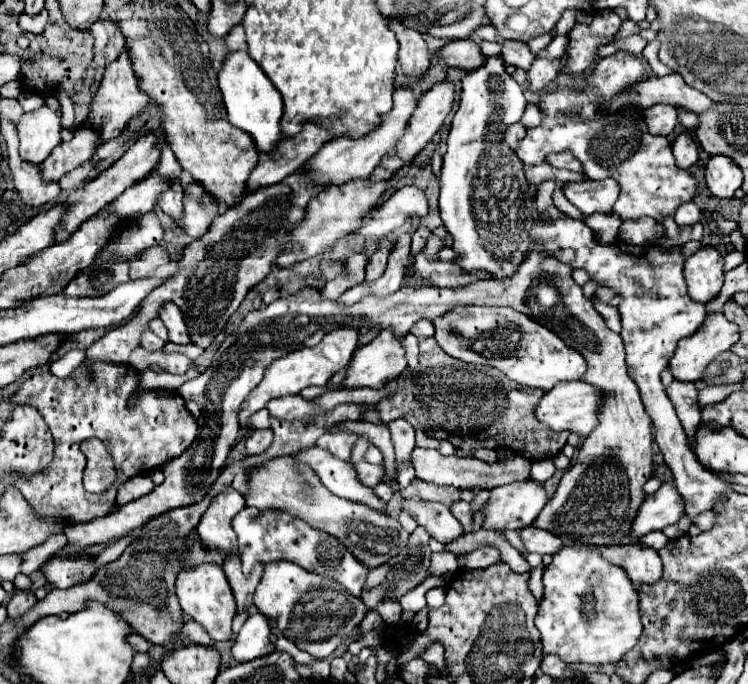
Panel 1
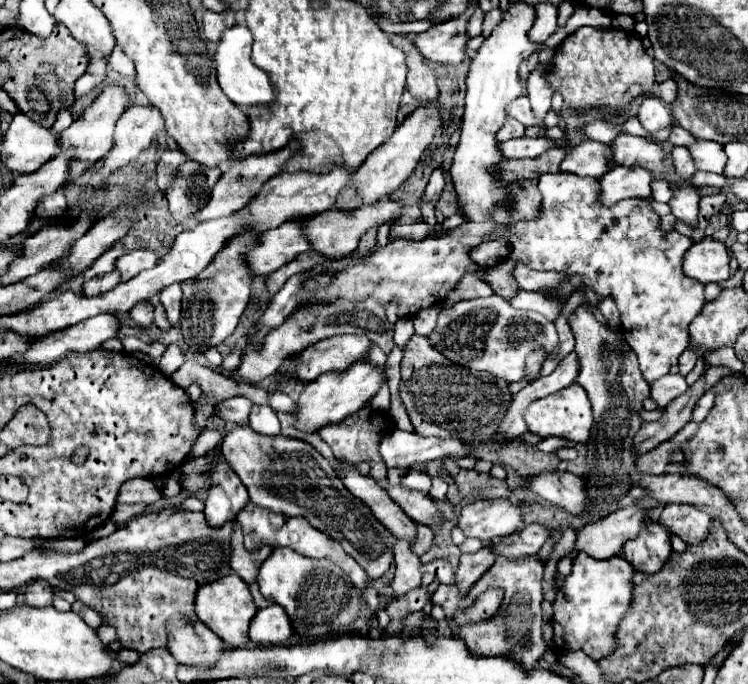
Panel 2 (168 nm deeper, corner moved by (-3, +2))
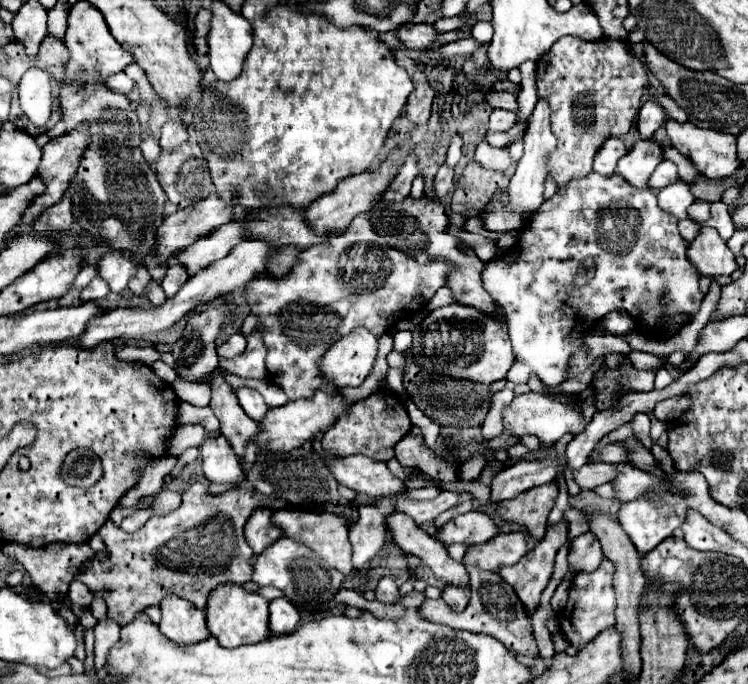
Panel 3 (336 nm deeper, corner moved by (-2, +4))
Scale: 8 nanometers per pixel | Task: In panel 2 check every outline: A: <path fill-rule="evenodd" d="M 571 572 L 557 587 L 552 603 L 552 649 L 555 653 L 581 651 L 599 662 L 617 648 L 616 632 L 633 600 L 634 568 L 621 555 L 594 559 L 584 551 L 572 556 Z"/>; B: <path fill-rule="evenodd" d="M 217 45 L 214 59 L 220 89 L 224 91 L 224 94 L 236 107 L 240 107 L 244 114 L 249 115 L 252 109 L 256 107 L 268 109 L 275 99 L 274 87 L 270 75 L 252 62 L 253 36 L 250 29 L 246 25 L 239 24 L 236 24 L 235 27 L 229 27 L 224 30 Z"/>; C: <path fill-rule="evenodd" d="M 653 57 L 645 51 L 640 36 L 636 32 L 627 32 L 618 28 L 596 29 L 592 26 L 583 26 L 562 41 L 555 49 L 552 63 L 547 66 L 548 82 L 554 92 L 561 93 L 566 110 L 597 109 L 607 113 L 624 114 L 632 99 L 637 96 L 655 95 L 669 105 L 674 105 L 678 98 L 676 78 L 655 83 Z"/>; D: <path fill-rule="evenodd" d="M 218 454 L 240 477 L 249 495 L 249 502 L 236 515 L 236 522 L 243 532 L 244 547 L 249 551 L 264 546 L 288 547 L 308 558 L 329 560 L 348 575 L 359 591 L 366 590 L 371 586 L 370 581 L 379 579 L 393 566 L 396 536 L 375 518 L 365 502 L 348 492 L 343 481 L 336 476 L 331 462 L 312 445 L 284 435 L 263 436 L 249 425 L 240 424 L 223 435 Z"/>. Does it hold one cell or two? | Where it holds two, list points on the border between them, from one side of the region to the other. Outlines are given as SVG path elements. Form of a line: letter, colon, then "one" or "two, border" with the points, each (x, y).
A: one
B: one
C: one
D: two, border (249, 501), (271, 511), (304, 517), (314, 527), (332, 537), (359, 564), (371, 580)

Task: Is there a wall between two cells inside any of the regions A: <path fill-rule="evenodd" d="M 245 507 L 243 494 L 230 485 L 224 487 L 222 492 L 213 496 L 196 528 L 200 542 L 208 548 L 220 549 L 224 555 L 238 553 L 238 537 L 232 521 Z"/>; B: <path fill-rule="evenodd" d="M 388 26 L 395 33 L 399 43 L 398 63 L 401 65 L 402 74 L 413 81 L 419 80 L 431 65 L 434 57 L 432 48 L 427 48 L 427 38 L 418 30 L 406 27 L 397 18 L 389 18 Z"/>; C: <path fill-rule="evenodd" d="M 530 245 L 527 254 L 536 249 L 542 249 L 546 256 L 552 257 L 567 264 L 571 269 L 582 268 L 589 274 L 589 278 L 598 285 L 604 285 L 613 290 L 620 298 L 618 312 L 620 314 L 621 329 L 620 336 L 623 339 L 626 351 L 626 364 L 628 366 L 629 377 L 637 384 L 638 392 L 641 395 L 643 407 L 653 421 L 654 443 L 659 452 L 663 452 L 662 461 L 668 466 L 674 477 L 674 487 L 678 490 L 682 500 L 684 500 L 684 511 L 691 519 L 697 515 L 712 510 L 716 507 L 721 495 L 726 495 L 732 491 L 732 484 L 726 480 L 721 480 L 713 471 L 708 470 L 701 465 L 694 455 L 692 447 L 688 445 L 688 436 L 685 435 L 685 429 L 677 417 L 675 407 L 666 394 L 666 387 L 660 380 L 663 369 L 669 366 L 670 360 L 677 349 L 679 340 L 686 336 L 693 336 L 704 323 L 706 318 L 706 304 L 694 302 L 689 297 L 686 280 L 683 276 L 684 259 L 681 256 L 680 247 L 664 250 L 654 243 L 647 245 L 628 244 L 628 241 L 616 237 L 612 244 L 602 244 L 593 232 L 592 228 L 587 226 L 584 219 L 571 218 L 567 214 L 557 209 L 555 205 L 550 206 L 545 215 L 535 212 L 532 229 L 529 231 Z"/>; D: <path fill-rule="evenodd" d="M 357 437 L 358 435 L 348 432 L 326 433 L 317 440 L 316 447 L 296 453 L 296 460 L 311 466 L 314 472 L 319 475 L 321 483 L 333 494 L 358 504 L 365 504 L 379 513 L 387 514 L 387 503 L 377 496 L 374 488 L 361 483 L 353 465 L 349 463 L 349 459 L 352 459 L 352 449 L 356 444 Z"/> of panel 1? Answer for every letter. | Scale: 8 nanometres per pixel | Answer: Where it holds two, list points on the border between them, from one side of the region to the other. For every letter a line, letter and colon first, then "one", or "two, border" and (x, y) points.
A: one
B: one
C: one
D: two, border (316, 447), (328, 449), (336, 457), (348, 461)

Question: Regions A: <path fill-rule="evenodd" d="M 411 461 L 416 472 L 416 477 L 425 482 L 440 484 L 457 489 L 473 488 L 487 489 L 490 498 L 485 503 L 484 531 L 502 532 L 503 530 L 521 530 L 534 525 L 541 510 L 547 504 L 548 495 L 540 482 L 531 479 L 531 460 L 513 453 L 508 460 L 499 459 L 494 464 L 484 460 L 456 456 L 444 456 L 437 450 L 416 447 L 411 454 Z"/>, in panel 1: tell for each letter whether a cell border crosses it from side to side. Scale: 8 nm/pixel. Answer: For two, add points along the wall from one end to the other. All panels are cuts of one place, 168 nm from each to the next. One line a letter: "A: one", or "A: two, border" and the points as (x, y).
A: two, border (531, 479), (506, 483), (489, 490)

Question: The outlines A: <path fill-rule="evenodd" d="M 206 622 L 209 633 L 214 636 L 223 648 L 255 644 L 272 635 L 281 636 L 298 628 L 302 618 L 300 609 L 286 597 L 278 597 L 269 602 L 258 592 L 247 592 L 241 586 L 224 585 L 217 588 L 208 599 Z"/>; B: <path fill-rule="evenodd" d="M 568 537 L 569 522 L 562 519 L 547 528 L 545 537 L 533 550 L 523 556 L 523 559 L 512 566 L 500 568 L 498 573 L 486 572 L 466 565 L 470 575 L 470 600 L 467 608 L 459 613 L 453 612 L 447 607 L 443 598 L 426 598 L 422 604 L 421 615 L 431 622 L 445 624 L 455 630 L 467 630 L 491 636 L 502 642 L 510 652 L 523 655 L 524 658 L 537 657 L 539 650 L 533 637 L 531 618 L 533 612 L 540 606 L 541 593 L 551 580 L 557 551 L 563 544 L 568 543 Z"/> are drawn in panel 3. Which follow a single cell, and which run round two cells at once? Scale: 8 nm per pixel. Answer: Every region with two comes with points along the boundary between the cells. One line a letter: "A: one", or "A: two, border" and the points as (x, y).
A: two, border (270, 602), (268, 604), (267, 626), (272, 634)
B: two, border (497, 573), (512, 587), (525, 610), (531, 615)

